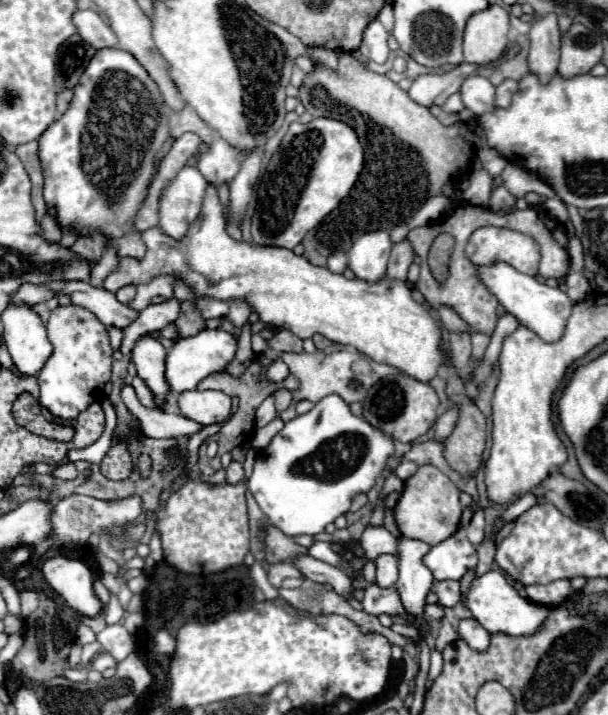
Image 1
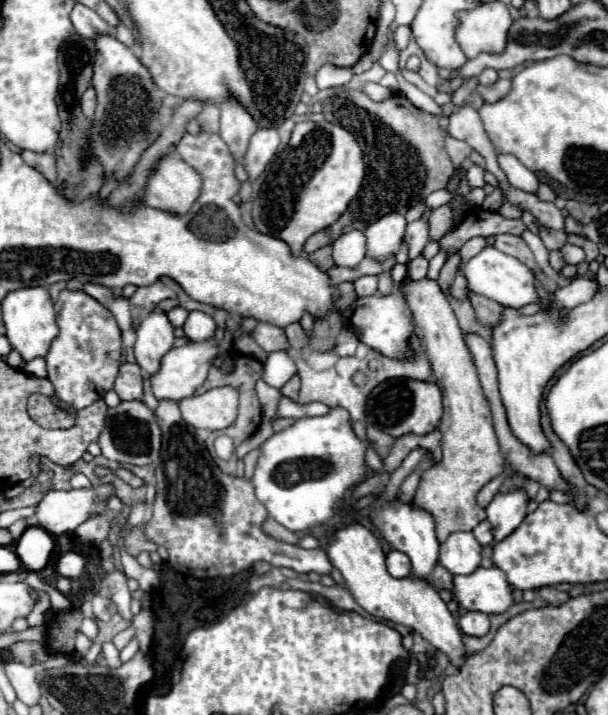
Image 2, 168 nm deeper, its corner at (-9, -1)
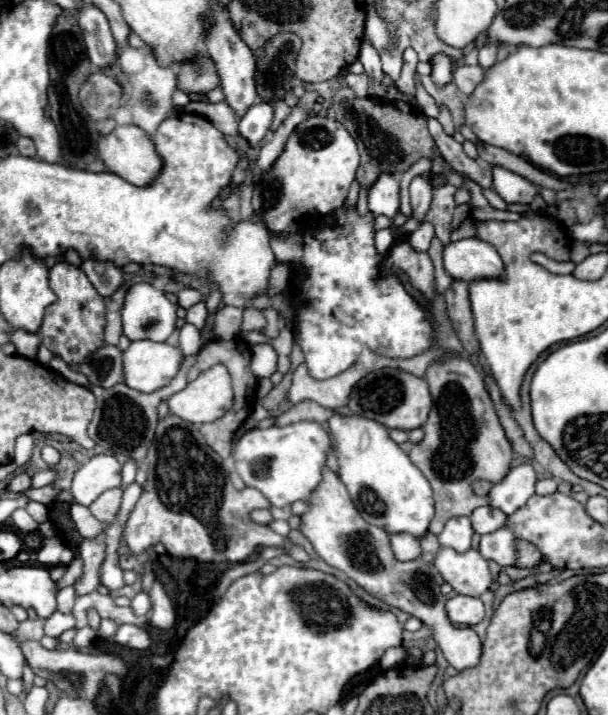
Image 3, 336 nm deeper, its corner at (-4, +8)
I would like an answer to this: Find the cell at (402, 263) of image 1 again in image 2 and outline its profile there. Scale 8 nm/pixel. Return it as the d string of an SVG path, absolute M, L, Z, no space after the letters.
M426 209L418 221L408 223L408 227L406 227L404 239L406 239L408 249L410 249L410 253L408 253L410 259L418 257L422 253L422 249L426 247L426 243L430 241L430 237L428 237L428 217L430 217L430 213L432 213L432 209Z

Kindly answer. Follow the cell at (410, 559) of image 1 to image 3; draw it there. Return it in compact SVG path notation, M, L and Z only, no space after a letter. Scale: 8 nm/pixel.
M339 414L331 416L327 424L331 430L337 460L339 460L339 478L347 486L351 500L357 506L359 514L369 524L375 524L389 534L407 532L407 534L413 534L415 538L421 538L429 530L429 522L433 520L433 514L435 514L431 486L425 480L425 476L421 474L421 470L411 464L409 456L389 438L387 428L373 420L365 420L365 418L357 418L357 416L339 416Z

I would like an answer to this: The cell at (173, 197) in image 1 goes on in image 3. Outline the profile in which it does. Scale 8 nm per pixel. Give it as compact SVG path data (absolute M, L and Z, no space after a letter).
M119 126L109 136L101 136L97 144L103 164L123 180L135 186L149 186L163 168L163 160L155 150L153 140L139 126Z

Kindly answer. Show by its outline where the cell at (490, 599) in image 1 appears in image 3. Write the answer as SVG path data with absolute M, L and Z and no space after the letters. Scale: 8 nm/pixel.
M439 548L433 568L453 586L457 594L477 598L493 584L489 562L477 550L457 554L451 548Z

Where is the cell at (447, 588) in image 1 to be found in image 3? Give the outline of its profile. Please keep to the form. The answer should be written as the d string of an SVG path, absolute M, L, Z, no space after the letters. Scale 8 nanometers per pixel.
M427 532L423 538L421 538L421 558L425 560L425 562L433 562L435 560L435 556L437 556L437 552L439 552L439 542L437 542L437 538L431 534L431 532Z

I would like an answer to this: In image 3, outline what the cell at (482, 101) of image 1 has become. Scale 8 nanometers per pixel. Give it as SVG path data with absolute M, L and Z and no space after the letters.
M483 44L479 48L479 66L481 68L491 68L495 64L495 54L497 54L495 44Z

